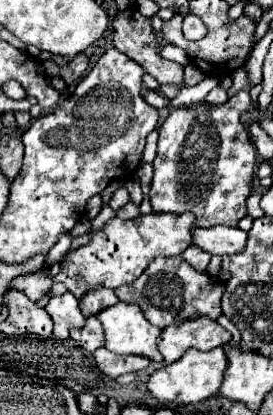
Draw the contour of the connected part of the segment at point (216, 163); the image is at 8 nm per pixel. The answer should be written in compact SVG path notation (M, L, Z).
M249 86L233 96L233 102L221 106L197 104L189 108L175 108L159 128L159 146L153 160L153 182L151 182L151 206L155 212L191 212L195 216L195 226L209 228L215 224L237 226L243 216L247 216L245 200L253 190L255 178L255 148L241 124L241 114L251 108Z

